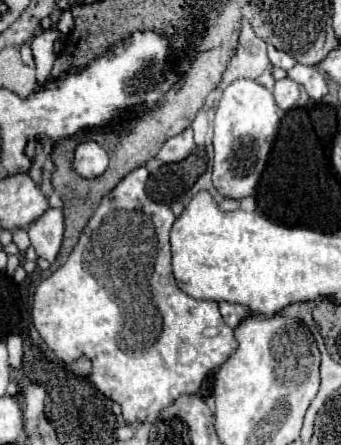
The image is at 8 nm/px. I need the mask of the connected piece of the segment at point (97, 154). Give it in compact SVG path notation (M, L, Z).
M86 140L74 148L72 168L82 178L96 178L106 170L106 166L108 166L108 152L102 144L94 140Z

